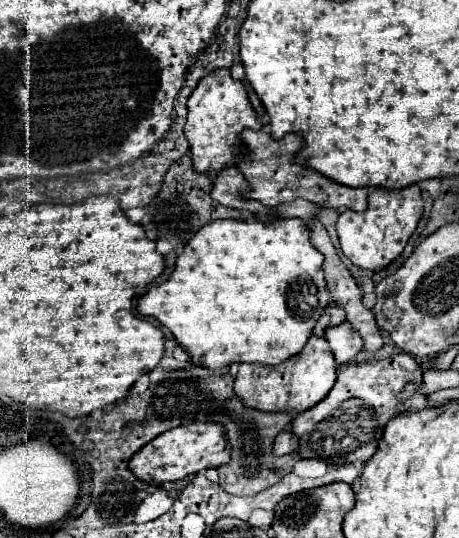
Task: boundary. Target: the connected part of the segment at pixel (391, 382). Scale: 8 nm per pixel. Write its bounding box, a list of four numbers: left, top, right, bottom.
[290,353,426,467]

